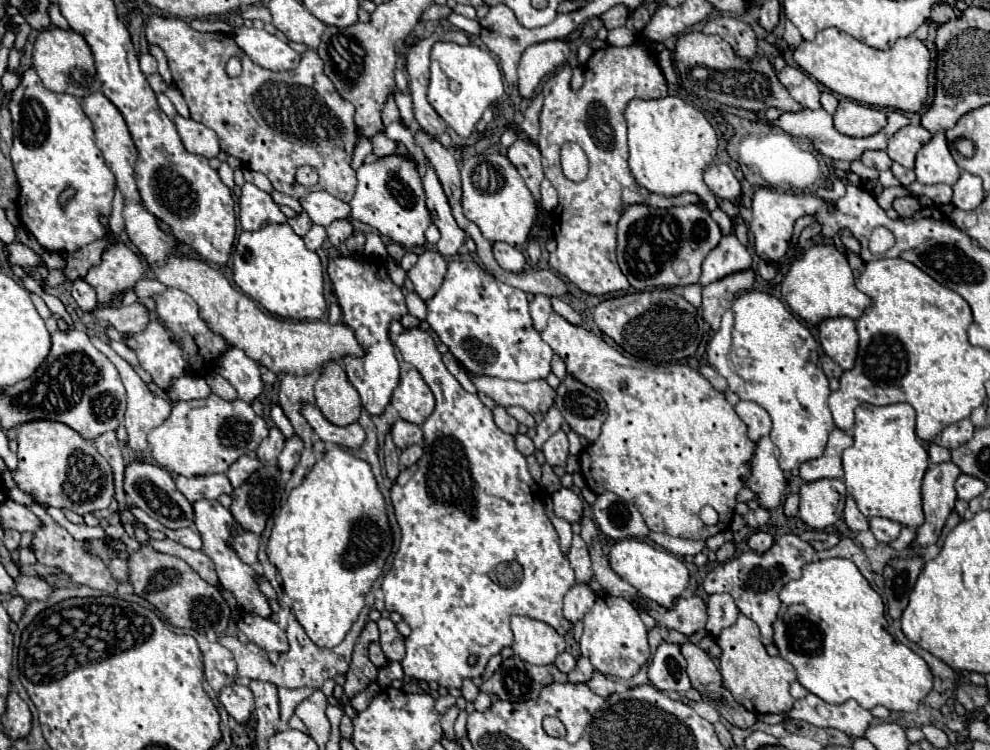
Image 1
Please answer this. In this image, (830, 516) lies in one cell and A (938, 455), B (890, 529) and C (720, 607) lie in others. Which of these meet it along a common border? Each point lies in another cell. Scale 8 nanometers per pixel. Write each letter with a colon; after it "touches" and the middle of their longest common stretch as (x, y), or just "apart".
A: apart
B: apart
C: apart

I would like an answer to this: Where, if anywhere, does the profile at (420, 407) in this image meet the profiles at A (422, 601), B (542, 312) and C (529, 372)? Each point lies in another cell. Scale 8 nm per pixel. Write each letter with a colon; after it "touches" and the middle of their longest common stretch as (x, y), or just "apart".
A: touches (430, 390)
B: apart
C: apart

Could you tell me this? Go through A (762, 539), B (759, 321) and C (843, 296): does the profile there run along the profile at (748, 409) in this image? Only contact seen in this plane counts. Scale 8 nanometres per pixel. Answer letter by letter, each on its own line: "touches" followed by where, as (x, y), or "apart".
A: apart
B: touches (764, 410)
C: apart

